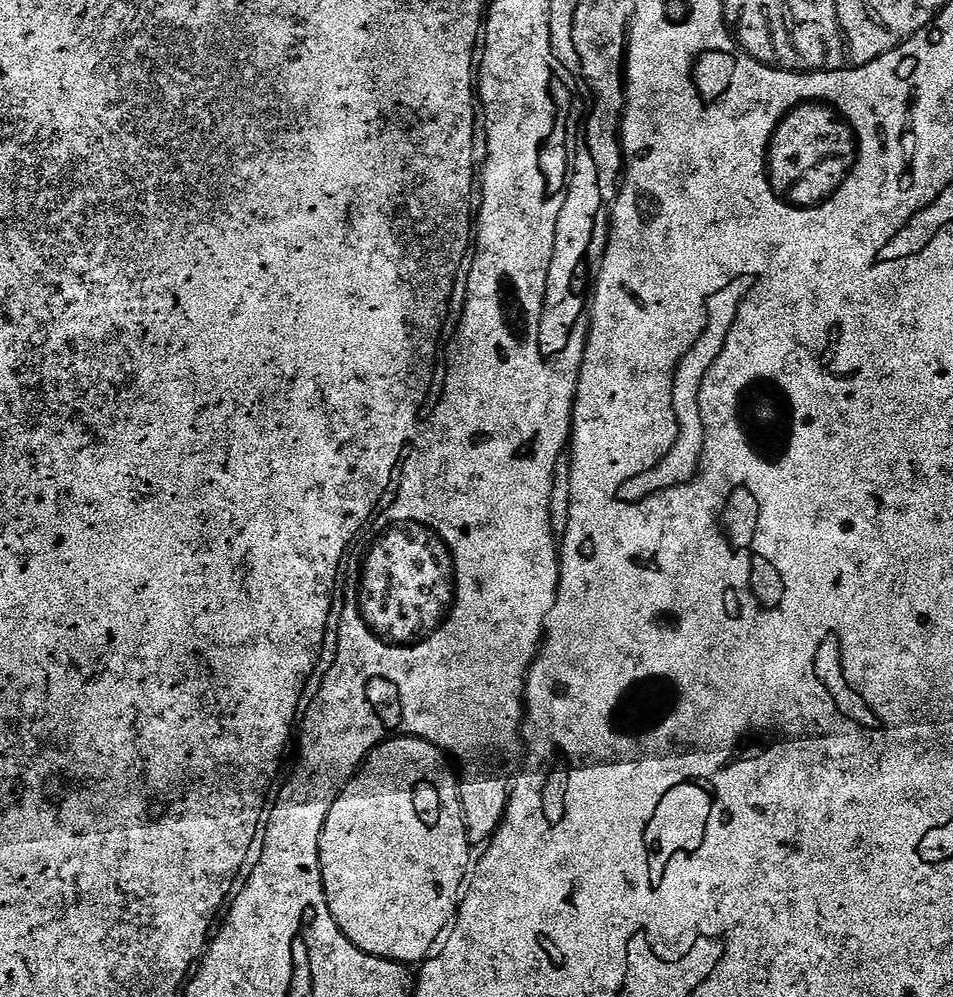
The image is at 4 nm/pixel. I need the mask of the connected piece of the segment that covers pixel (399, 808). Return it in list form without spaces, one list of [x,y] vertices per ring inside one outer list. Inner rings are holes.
[[[408,734],[389,738],[368,755],[360,771],[355,773],[351,782],[344,787],[334,806],[330,806],[330,814],[324,823],[324,829],[320,835],[320,869],[330,914],[334,922],[338,922],[342,934],[346,934],[348,941],[361,948],[366,954],[380,956],[384,960],[397,960],[399,964],[405,966],[419,965],[437,947],[438,941],[453,923],[462,899],[462,889],[470,876],[468,867],[471,864],[473,867],[474,864],[472,852],[474,852],[474,845],[468,841],[464,803],[460,797],[460,780],[457,769],[450,763],[449,757],[439,747],[426,746],[425,741],[415,739]]]

